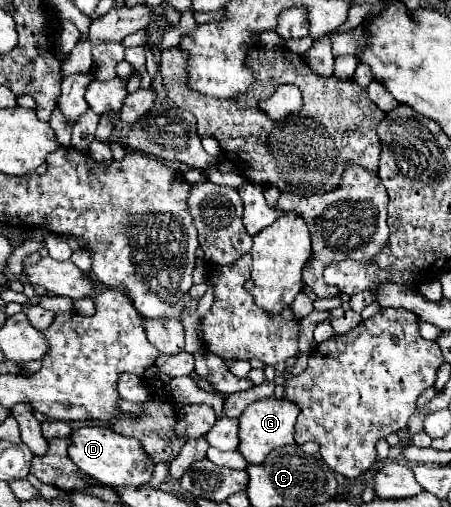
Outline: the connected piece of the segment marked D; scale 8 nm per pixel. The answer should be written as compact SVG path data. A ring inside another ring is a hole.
M82 426L70 434L68 458L88 476L108 486L142 486L148 484L154 472L154 464L142 450L140 442L116 434L108 426Z

